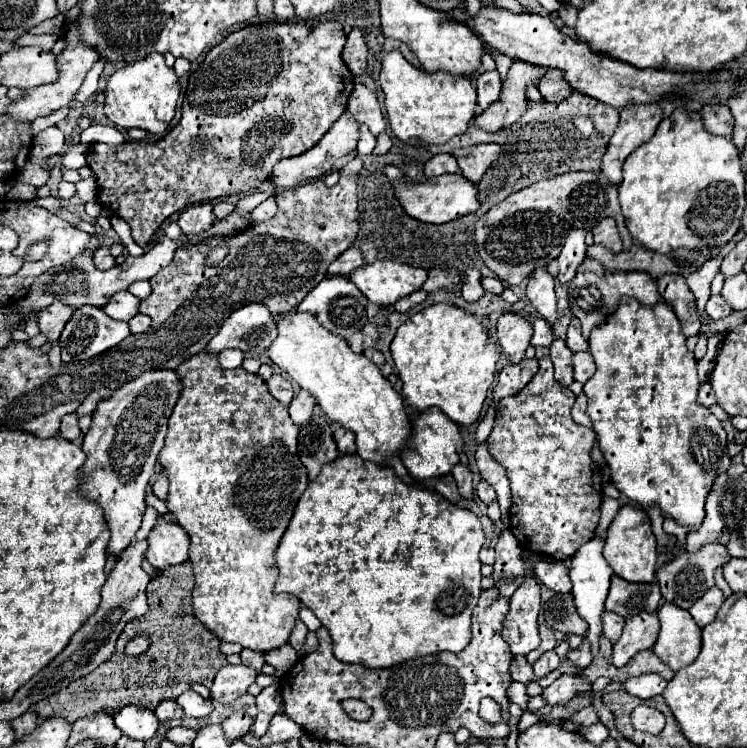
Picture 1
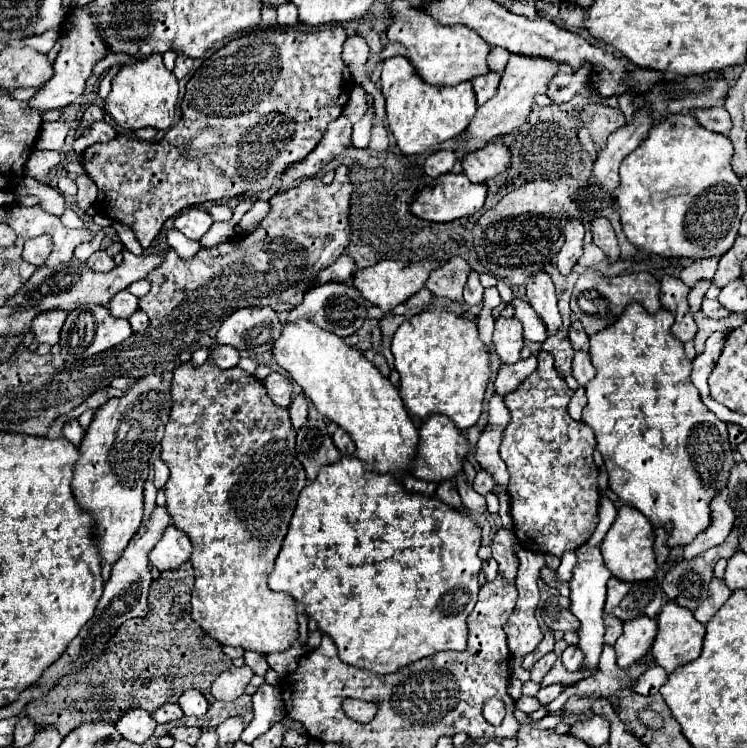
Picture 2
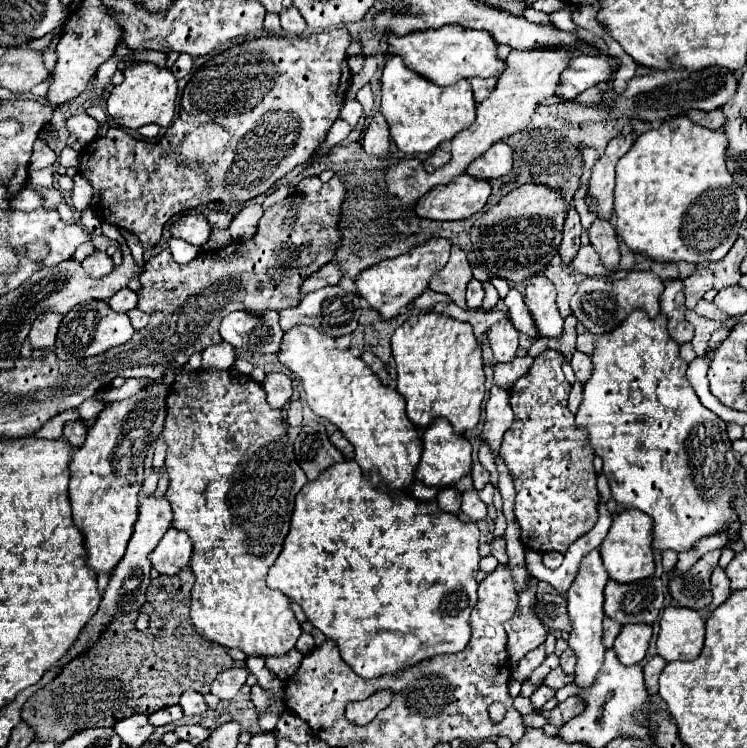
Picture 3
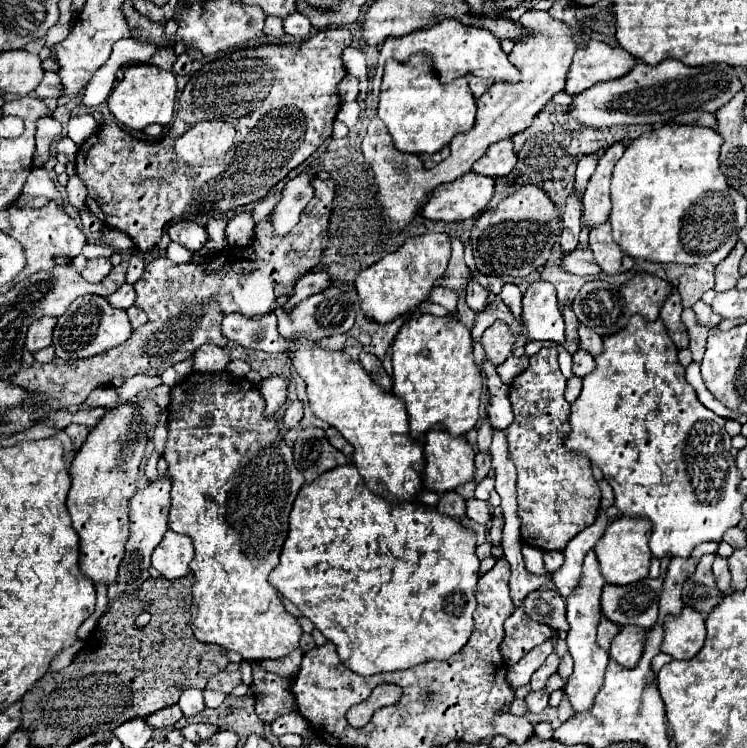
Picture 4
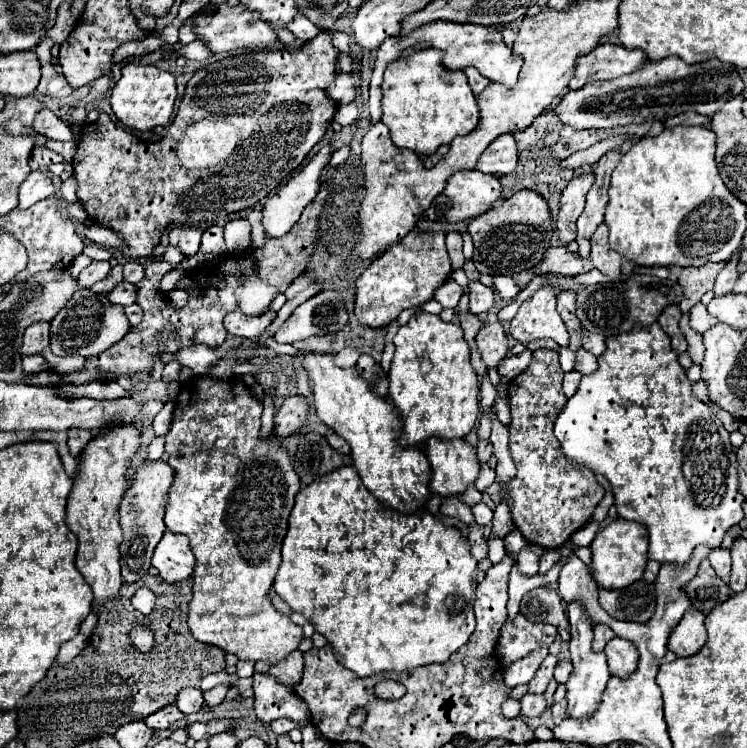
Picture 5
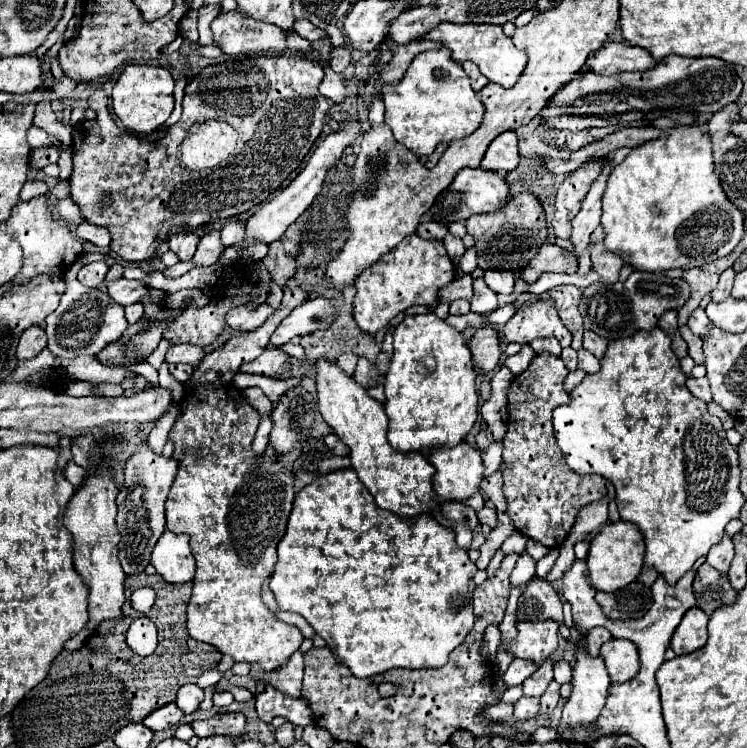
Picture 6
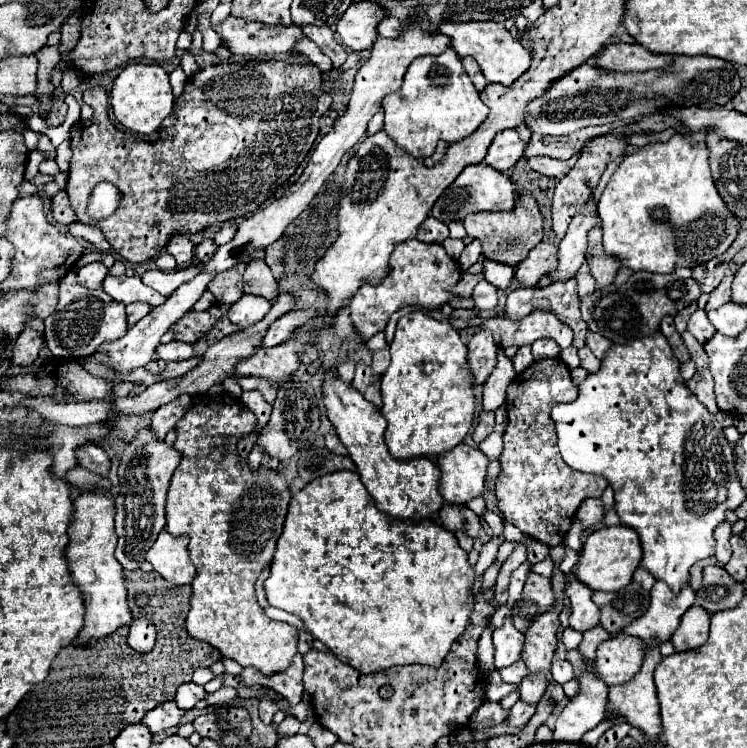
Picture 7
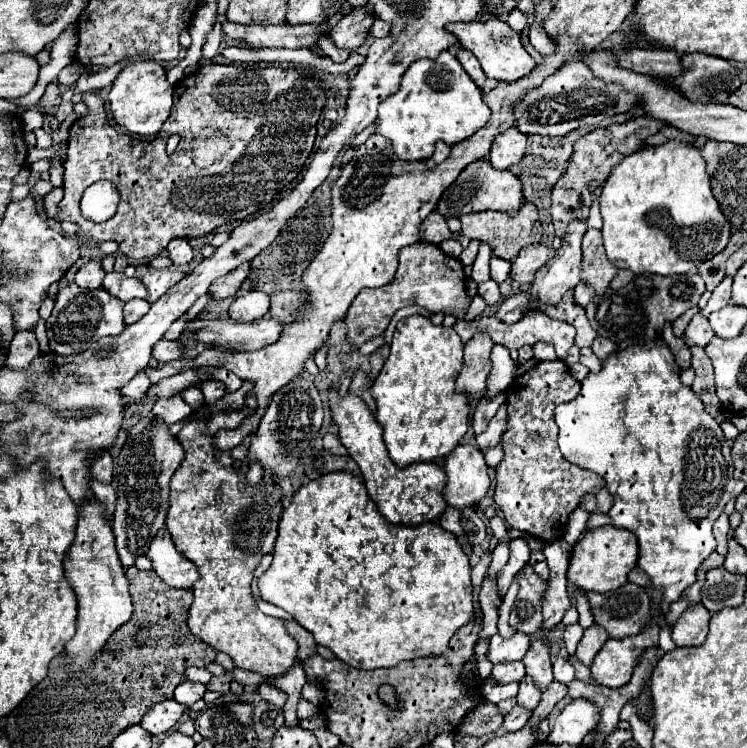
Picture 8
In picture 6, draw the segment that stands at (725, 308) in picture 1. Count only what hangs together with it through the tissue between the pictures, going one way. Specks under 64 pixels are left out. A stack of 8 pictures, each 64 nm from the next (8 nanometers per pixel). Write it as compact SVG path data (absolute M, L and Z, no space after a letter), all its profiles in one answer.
M696 308L696 310L692 312L692 316L688 318L688 328L690 328L696 336L704 338L704 336L714 328L714 324L708 320L704 308Z

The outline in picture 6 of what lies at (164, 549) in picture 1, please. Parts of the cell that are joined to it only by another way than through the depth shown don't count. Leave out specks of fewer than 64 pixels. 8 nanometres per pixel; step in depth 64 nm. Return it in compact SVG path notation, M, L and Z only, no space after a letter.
M166 530L156 542L150 564L166 582L180 584L190 582L194 578L196 568L188 540L188 534L172 534L170 530Z

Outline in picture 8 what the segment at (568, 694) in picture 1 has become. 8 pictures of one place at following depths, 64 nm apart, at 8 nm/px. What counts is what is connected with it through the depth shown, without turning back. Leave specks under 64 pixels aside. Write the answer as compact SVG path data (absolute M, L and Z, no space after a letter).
M514 706L514 710L512 710L510 714L504 716L504 724L502 724L502 728L504 728L506 732L520 730L520 728L526 724L528 718L530 718L530 712L528 712L528 710L524 712L520 706Z

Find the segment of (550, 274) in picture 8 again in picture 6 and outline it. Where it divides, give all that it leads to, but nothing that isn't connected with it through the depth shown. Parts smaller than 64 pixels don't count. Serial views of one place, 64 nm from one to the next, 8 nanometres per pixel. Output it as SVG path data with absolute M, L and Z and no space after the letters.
M610 164L604 166L602 174L598 176L598 180L592 184L588 196L584 198L584 204L580 208L580 212L576 214L576 218L572 220L572 234L570 234L570 242L572 242L572 250L570 254L574 254L576 258L588 248L590 244L590 234L600 226L600 216L602 216L602 194L606 188L606 180L610 174Z

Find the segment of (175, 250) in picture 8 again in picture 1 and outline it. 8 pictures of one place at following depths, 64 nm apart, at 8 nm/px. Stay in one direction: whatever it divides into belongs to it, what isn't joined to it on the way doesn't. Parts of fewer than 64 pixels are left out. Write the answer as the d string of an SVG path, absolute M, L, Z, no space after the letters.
M210 204L190 206L178 218L178 226L180 226L182 234L190 234L190 236L196 236L196 232L206 232L214 222L216 222L216 218L212 214Z

